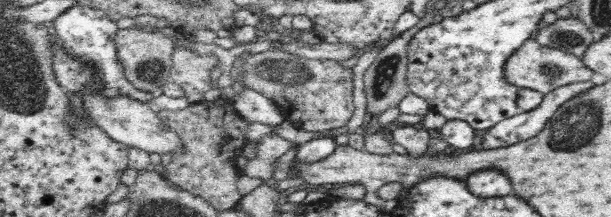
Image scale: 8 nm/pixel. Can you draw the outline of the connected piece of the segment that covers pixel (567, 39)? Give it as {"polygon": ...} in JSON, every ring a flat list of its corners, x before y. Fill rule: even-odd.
{"polygon":[[571,16,567,20,557,19,554,23,541,26,533,38,542,44,581,57,595,42,594,34,579,19]]}

